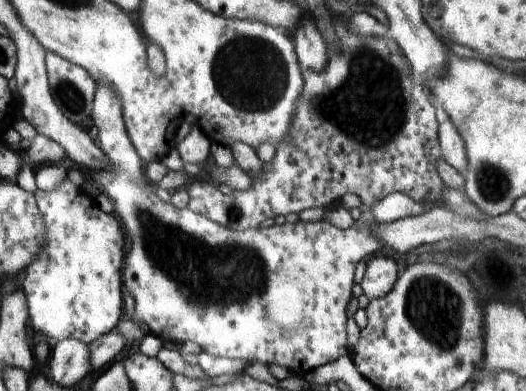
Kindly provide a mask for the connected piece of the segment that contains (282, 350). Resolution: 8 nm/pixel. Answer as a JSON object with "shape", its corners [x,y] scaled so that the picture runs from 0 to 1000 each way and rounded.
{"shape":[[[184,212],[181,233],[181,269],[179,292],[175,292],[175,320],[186,325],[192,384],[209,404],[211,422],[198,435],[183,440],[175,435],[175,450],[181,460],[181,476],[198,491],[207,504],[215,522],[217,545],[228,552],[234,563],[236,581],[247,616],[245,645],[241,657],[240,680],[236,680],[236,724],[243,731],[257,775],[257,798],[260,816],[278,826],[283,836],[285,852],[302,862],[308,875],[373,875],[388,900],[437,918],[458,918],[466,923],[468,936],[479,926],[492,923],[502,934],[530,934],[542,939],[557,959],[567,954],[567,939],[608,939],[639,921],[650,910],[662,908],[663,882],[658,870],[658,821],[663,806],[660,785],[669,754],[669,731],[673,729],[673,691],[683,668],[703,657],[711,647],[719,647],[719,637],[734,629],[732,621],[715,601],[717,578],[724,573],[740,573],[749,563],[770,558],[772,552],[797,552],[804,545],[806,522],[787,514],[778,499],[768,491],[745,491],[741,499],[724,509],[705,535],[690,532],[684,555],[660,586],[648,588],[637,575],[631,575],[620,563],[606,568],[576,568],[568,563],[565,570],[542,568],[536,575],[510,573],[506,581],[492,581],[487,588],[443,588],[435,581],[422,581],[411,563],[395,560],[392,552],[376,542],[367,542],[356,529],[350,535],[337,532],[327,519],[312,517],[300,499],[293,499],[289,488],[274,483],[270,468],[270,407],[262,389],[257,384],[249,363],[247,345],[241,335],[240,309],[234,304],[234,263],[226,243],[215,230],[213,220],[203,212]]]}

